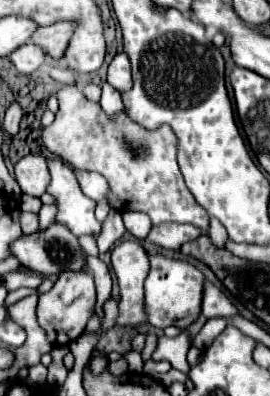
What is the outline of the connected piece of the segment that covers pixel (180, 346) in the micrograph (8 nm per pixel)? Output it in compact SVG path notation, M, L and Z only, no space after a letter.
M182 331L178 337L170 339L170 337L160 337L158 339L158 345L152 353L152 359L154 361L160 361L160 359L166 359L172 363L174 369L180 369L184 375L190 373L190 367L186 367L186 351L190 349L190 341L188 341L188 335L186 331Z

